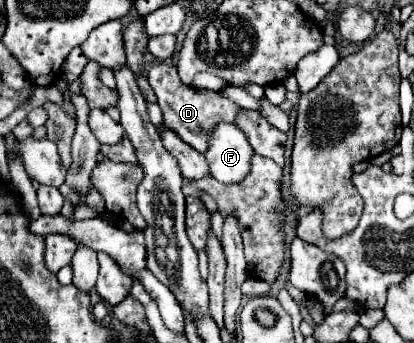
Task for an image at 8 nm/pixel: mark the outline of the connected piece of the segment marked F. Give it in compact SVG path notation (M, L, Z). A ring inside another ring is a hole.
M219 122L211 130L209 148L205 152L211 176L219 182L233 184L243 180L251 170L253 148L247 144L245 132L241 132L235 124Z

